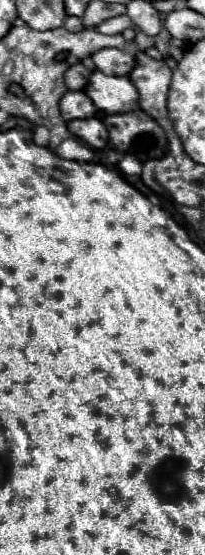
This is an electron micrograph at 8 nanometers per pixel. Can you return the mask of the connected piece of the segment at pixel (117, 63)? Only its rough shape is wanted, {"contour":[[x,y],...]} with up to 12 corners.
{"contour":[[103,48],[95,52],[97,70],[109,76],[131,72],[133,56]]}

